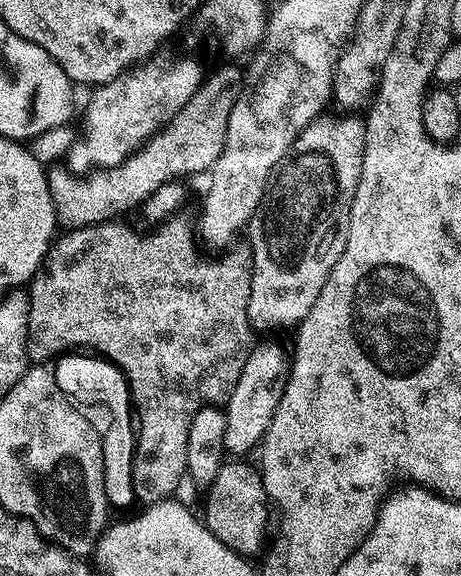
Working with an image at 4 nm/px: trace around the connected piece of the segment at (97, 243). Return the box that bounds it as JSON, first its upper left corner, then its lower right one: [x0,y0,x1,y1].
[26,218,254,505]

